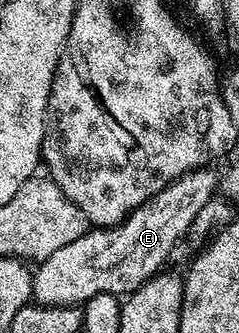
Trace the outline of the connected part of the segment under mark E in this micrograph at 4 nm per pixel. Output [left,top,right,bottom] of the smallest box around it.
[32,167,219,305]

